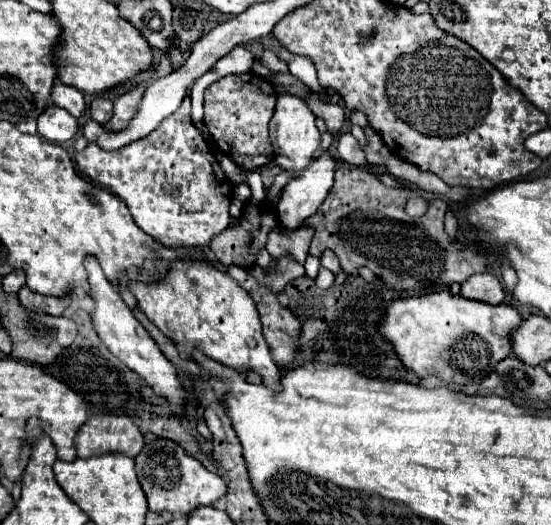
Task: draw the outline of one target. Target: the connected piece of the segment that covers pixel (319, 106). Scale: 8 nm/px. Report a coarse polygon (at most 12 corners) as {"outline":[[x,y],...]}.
{"outline":[[307,93],[307,105],[323,117],[331,133],[339,133],[345,121],[341,105],[325,103],[317,93]]}

